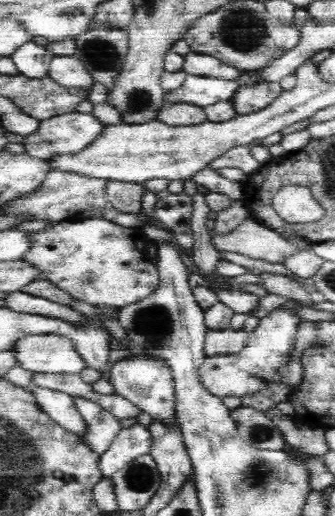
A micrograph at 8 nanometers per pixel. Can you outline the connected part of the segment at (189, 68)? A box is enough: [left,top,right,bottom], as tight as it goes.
[183,50,244,80]

